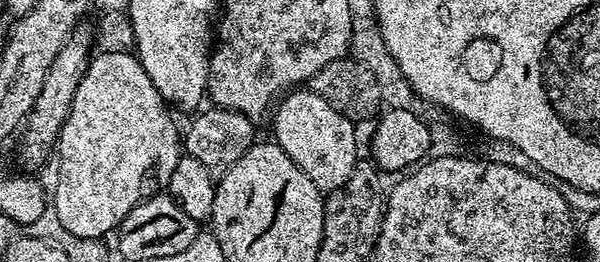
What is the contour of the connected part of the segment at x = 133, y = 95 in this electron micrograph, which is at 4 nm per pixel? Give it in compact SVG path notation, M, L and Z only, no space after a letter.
M98 52L91 57L56 143L58 187L52 192L52 212L72 236L102 240L105 234L113 235L124 216L142 201L146 182L159 178L162 184L169 183L180 157L180 126L178 130L169 112L168 104L156 92L156 84L148 80L148 72L133 53Z

